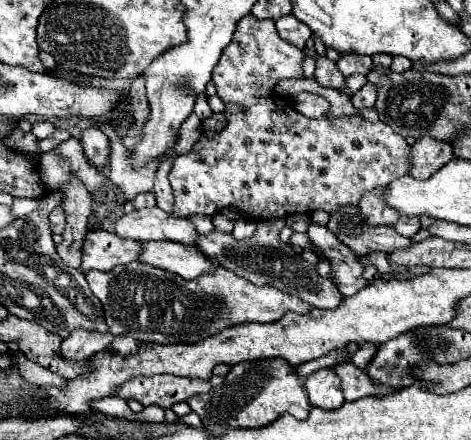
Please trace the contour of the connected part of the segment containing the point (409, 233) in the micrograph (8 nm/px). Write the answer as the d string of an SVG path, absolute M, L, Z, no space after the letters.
M399 215L399 221L395 221L393 229L395 229L399 235L403 235L403 237L413 237L413 235L421 229L419 217L403 217L403 215Z

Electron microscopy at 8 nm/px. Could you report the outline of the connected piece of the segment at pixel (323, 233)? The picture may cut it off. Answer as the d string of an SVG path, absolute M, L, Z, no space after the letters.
M311 223L307 235L313 245L331 261L331 277L341 295L353 295L369 283L363 277L363 265L359 263L359 255L343 245L327 227Z

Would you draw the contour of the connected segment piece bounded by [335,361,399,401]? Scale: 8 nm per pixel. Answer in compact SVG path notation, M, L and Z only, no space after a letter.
M351 361L343 365L335 365L337 375L341 377L341 389L347 401L357 401L361 397L383 397L399 389L387 389L387 385L371 385L371 377L367 377L365 369L355 367Z

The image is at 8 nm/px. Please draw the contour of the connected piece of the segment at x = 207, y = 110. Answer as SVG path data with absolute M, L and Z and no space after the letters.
M201 93L199 99L195 101L193 113L195 113L199 119L205 119L205 117L211 117L211 115L213 115L213 111L211 111L211 107L209 107L209 103L207 103L207 95L205 95L205 93Z

